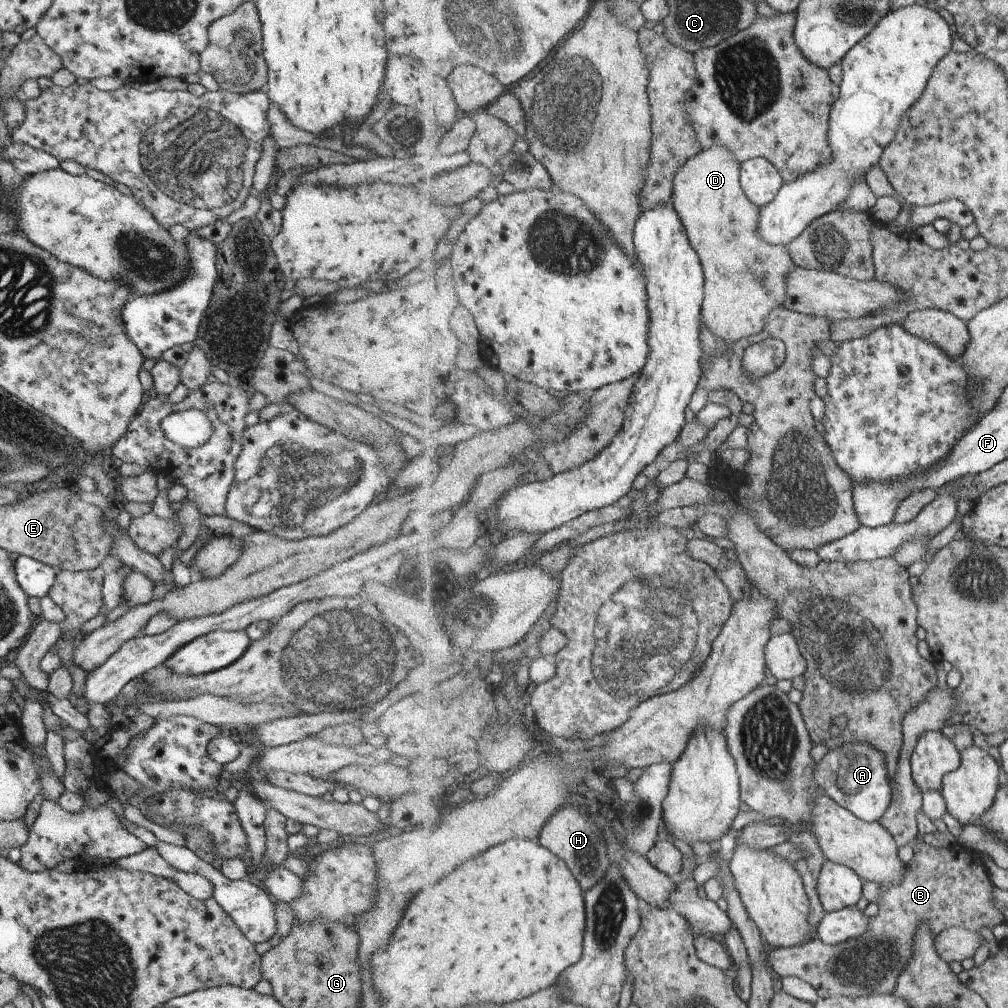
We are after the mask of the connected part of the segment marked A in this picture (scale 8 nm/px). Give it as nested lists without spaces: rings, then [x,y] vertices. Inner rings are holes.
[[[853,739],[850,747],[839,747],[837,751],[825,754],[816,766],[816,778],[825,795],[870,823],[880,821],[892,803],[893,788],[886,757],[882,751],[859,740]]]

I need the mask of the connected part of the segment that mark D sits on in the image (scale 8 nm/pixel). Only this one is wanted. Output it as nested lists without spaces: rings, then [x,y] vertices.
[[[724,146],[702,151],[683,163],[674,182],[671,204],[686,226],[693,248],[698,252],[705,272],[706,284],[702,306],[704,324],[725,341],[738,341],[765,330],[771,311],[783,305],[788,295],[787,277],[797,268],[788,245],[776,245],[759,236],[762,207],[747,196],[742,187],[742,163]]]

